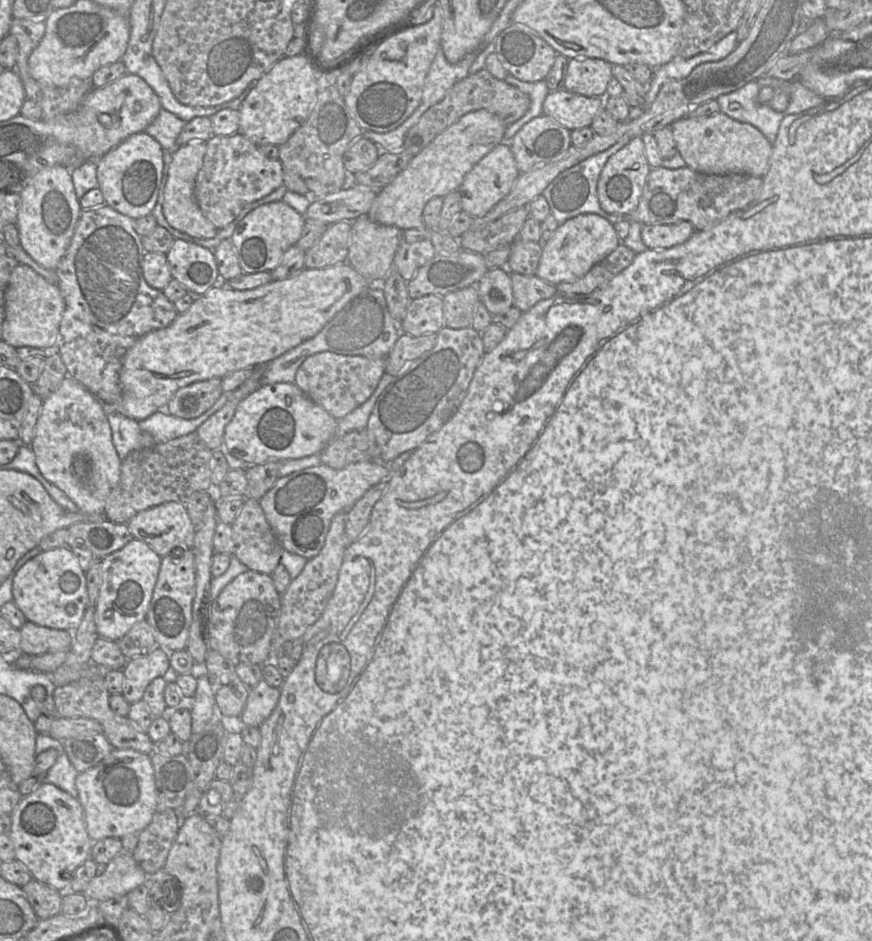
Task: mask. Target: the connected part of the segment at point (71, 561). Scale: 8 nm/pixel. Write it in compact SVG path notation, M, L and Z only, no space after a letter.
M67 546L42 551L18 570L13 579L12 594L27 621L52 629L74 631L88 607L86 572Z

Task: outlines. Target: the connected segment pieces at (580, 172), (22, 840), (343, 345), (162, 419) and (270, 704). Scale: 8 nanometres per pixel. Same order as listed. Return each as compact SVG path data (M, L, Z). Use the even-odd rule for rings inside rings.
M622 136L610 148L592 155L580 163L559 174L543 191L542 195L547 200L552 215L557 220L558 224L563 224L566 220L580 214L594 213L607 219L611 224L616 224L620 221L628 219L628 215L611 214L605 212L601 207L597 194L597 183L602 169L607 160L625 145L629 143L631 138Z
M41 782L29 795L24 796L10 814L12 827L9 837L13 842L16 860L23 863L33 876L60 893L70 891L75 870L91 858L92 841L84 822L84 811L78 799L53 784Z
M370 284L353 297L314 337L305 340L264 366L261 386L294 383L301 364L321 352L364 357L386 357L401 333L397 321L389 314L386 299L378 284Z
M223 392L220 398L210 409L195 419L178 418L171 414L164 414L159 410L144 420L135 420L118 412L109 412L108 422L112 430L113 445L119 458L123 460L133 451L149 448L155 444L165 443L169 440L188 435L195 432L202 423L204 423L210 416L222 408L228 400L229 393Z
M264 679L252 687L240 715L246 726L260 727L272 714L280 698L280 688L269 685Z

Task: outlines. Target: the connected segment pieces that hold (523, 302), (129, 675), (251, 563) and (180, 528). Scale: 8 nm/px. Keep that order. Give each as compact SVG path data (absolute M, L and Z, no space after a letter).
M510 272L513 292L513 306L522 313L536 303L549 299L557 294L555 285L535 276Z
M156 646L149 653L128 662L122 669L124 686L122 696L129 704L142 699L147 686L157 677L166 674L170 667L169 651Z
M246 499L231 526L237 559L249 570L271 575L280 564L283 548L259 501Z
M165 502L142 510L126 523L134 539L147 543L160 557L174 549L192 549L195 527L184 504Z

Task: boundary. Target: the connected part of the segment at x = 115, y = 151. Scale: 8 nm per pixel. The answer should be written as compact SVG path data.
M143 131L130 135L97 159L98 187L105 204L133 220L151 214L160 189L163 152L160 143Z

